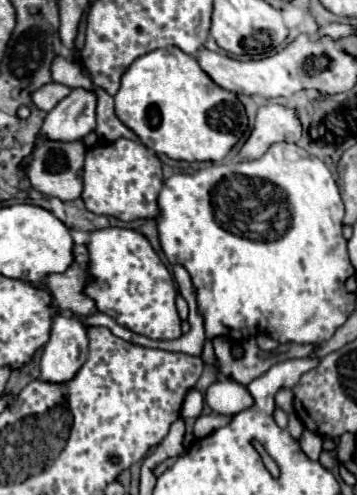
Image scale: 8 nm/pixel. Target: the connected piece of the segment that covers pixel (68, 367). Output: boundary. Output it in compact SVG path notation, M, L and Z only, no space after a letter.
M56 314L52 320L50 340L44 346L42 360L40 360L42 380L46 380L46 382L70 380L80 370L80 366L86 362L86 356L88 356L88 326L84 326L82 316L78 316L78 314L72 314L72 316Z

